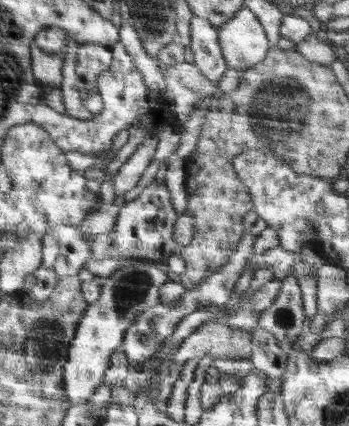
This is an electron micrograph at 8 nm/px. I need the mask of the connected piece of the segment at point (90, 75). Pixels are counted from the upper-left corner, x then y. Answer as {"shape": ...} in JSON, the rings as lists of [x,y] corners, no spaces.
{"shape":[[[77,44],[76,86],[83,106],[91,114],[96,115],[103,110],[102,95],[98,91],[98,78],[110,69],[113,62],[113,50],[107,45]]]}

